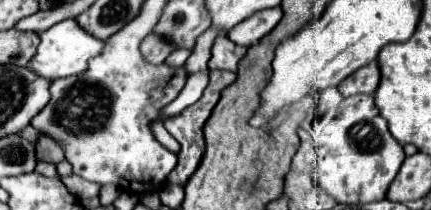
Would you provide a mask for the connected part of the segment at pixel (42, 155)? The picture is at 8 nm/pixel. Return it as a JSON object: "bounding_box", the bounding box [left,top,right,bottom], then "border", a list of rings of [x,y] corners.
{"bounding_box":[36,134,66,164],"border":[[[38,134],[36,156],[38,156],[38,162],[50,162],[50,164],[58,164],[58,162],[66,160],[62,144],[54,142],[52,136],[46,136],[46,134]]]}

